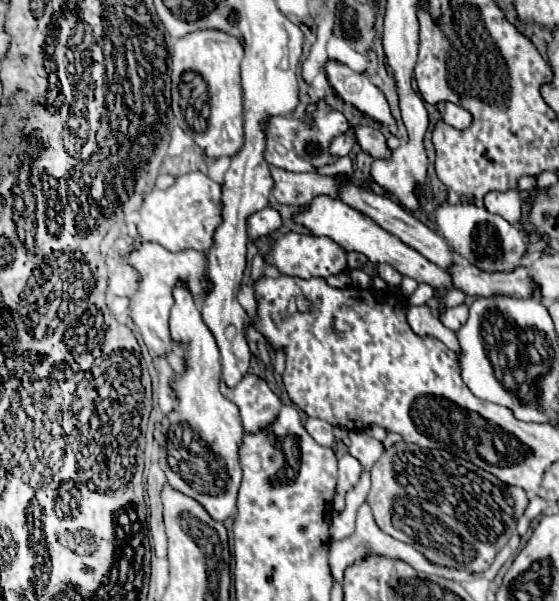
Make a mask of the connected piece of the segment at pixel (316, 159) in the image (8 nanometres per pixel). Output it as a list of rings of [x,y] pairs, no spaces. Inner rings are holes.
[[[328,111],[326,115],[318,115],[316,119],[294,119],[294,117],[272,117],[268,121],[268,149],[266,161],[274,167],[286,171],[316,171],[322,165],[330,165],[336,161],[330,155],[330,141],[348,129],[348,121],[340,111]]]

